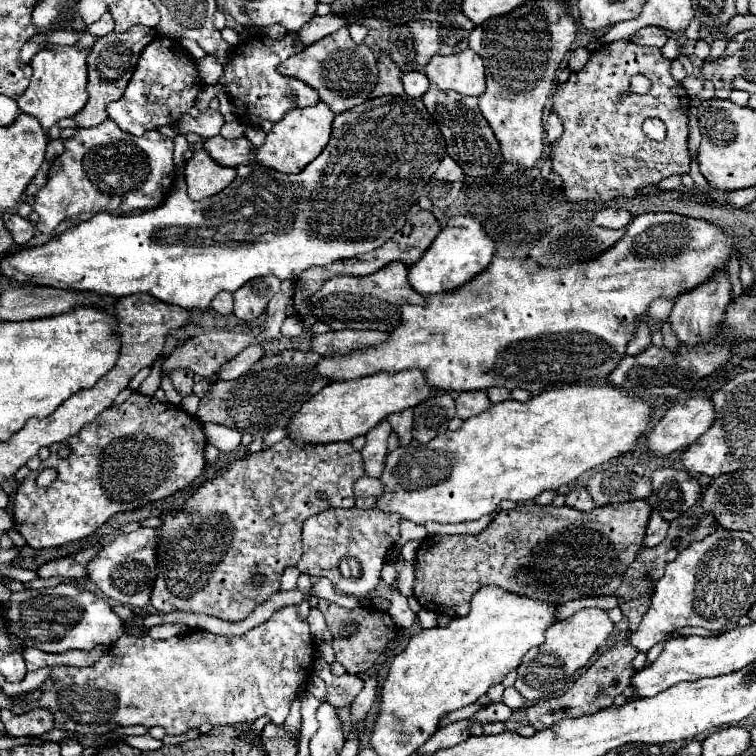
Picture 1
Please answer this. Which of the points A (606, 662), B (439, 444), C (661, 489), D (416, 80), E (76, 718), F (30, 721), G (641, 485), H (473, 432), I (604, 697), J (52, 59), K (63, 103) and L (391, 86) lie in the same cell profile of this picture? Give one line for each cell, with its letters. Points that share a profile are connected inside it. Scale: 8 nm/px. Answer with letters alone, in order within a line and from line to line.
A I
B H
C
D
E
F
G
J K
L

